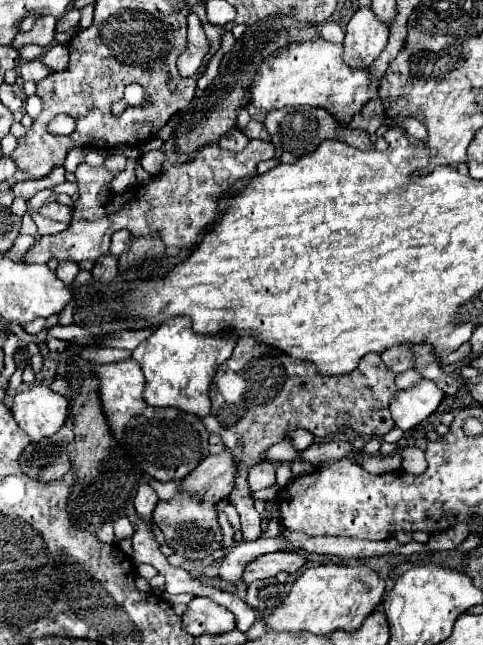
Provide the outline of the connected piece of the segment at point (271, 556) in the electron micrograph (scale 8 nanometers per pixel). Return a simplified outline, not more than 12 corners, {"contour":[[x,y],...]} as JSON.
{"contour":[[266,553],[250,561],[238,583],[294,573],[306,559],[300,553]]}

